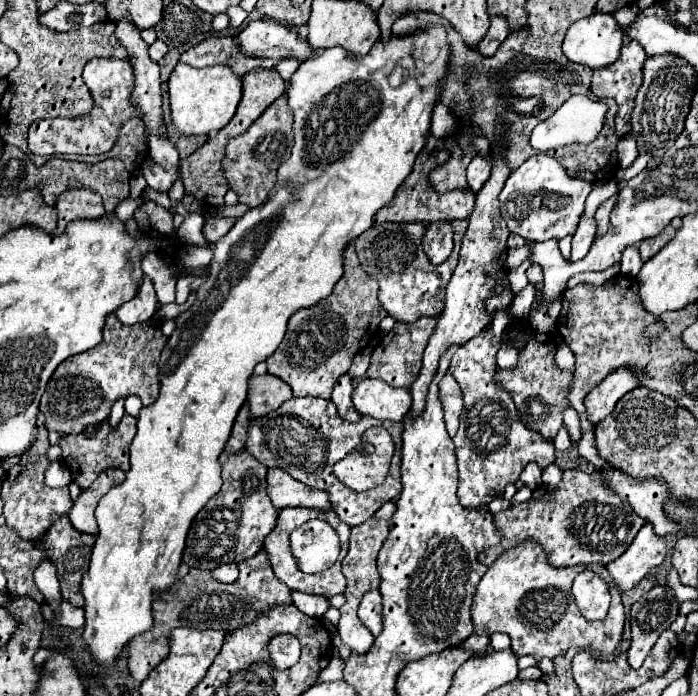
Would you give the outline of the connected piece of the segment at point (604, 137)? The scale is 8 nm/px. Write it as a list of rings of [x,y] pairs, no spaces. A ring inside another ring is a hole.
[[[609,104],[609,112],[605,118],[605,126],[601,130],[601,134],[597,136],[595,142],[587,144],[587,146],[567,146],[561,150],[553,150],[551,156],[559,160],[559,164],[569,170],[569,176],[577,176],[583,180],[595,178],[595,180],[603,180],[603,178],[613,178],[619,162],[617,162],[617,142],[619,138],[615,136],[615,116],[617,114],[617,106]]]

